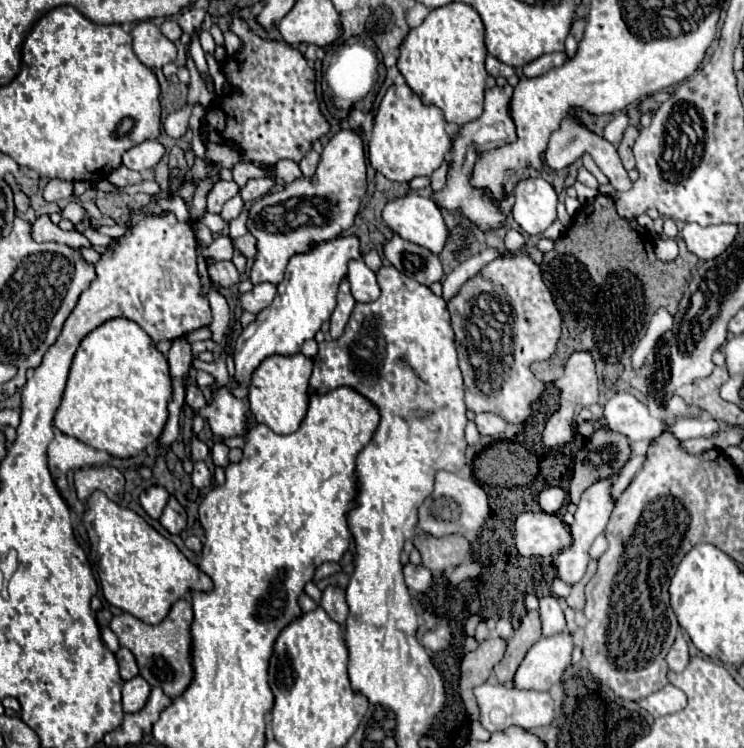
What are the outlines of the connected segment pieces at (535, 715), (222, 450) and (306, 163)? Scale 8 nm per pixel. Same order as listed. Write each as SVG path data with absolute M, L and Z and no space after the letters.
M482 684L474 690L478 708L480 708L480 722L490 732L502 732L510 726L518 726L522 730L532 730L538 726L548 726L554 720L554 700L548 692L536 690L518 690L514 686L500 686L500 684Z
M216 442L214 448L212 448L212 460L214 460L214 466L226 468L226 464L228 464L228 446L222 444L222 442Z
M312 150L308 156L302 158L302 162L300 162L300 170L302 170L306 176L312 176L312 174L316 172L318 162L320 162L320 154L318 154L316 150Z

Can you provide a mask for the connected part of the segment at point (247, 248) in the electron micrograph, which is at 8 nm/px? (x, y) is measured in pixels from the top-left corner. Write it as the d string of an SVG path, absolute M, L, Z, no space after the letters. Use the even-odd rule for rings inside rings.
M250 232L244 234L244 236L240 236L240 238L236 238L234 244L240 248L240 252L246 258L254 258L256 256L256 240L254 240L254 236L250 236Z

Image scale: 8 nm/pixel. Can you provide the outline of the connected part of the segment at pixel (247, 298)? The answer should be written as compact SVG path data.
M258 284L250 292L242 294L240 302L242 302L242 308L246 312L258 314L262 308L266 308L266 306L272 304L274 296L276 296L276 286L274 284Z

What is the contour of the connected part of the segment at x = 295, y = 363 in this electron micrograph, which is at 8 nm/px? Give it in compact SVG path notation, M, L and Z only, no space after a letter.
M304 354L294 356L270 356L266 358L250 382L250 410L258 424L266 424L278 434L296 432L308 410L308 380L312 372L312 360Z

